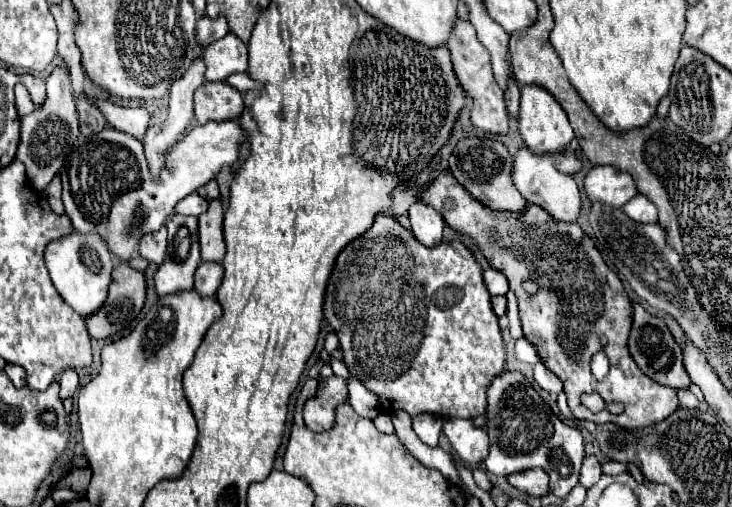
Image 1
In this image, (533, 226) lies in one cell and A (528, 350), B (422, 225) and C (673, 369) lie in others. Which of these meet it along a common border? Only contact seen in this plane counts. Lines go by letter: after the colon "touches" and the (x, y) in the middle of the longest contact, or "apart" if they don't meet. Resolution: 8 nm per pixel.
A: touches (533, 346)
B: touches (435, 210)
C: touches (635, 361)

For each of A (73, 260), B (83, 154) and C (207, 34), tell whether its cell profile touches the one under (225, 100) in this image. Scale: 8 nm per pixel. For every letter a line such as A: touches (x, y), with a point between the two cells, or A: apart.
A: apart
B: touches (215, 120)
C: apart

